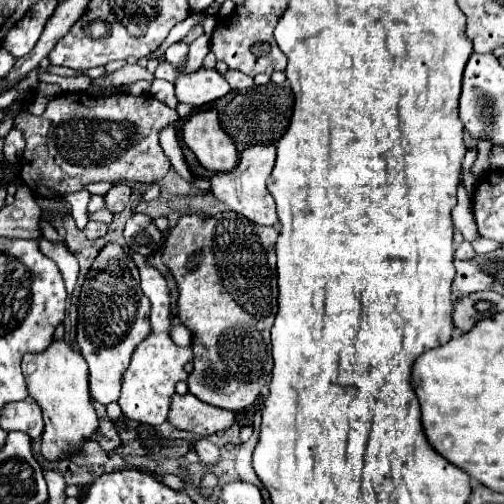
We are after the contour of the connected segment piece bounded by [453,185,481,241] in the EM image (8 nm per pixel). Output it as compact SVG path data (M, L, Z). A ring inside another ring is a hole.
M459 185L459 193L457 193L457 207L453 209L453 223L455 227L463 233L463 239L465 241L475 241L479 239L479 231L477 231L477 225L475 225L475 219L471 215L471 201L469 201L469 195L467 191L463 189L463 185Z

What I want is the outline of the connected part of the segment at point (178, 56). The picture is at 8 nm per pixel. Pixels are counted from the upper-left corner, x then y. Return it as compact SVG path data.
M177 41L177 43L173 43L173 45L165 51L165 59L179 69L179 66L183 66L187 62L188 51L189 45L187 45L187 43Z

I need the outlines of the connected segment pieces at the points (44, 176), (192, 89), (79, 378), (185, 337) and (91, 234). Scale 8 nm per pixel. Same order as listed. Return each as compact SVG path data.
M65 93L49 101L47 111L41 117L21 109L13 119L13 127L21 129L25 137L21 179L31 189L47 189L45 197L55 201L61 201L65 193L81 191L85 185L97 181L153 185L163 179L171 167L159 145L159 131L177 119L179 115L175 109L149 93L137 97L117 93L105 99L89 97L85 93L67 97Z
M201 69L191 75L181 75L175 81L175 93L179 103L187 103L193 109L209 105L231 91L229 83L215 69Z
M53 341L41 355L23 355L21 369L27 381L29 397L37 401L43 411L45 431L41 435L41 455L45 461L57 465L65 459L83 453L83 445L99 429L89 393L89 371L83 355L65 341Z
M177 321L177 323L173 323L173 325L169 327L169 333L171 333L171 339L175 339L175 343L177 343L177 345L189 347L189 339L191 339L189 329L187 329L187 327L181 327L181 323L179 323L179 321Z
M89 221L83 231L85 231L85 237L87 239L99 239L99 237L105 237L107 225L101 223L101 221Z

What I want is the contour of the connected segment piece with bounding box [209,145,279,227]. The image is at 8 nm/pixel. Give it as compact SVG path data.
M253 145L241 153L239 165L233 171L217 173L209 179L211 193L221 203L225 203L231 211L245 215L249 221L253 221L257 225L273 227L279 219L277 219L277 211L275 211L275 199L271 197L271 193L265 187L265 181L271 175L273 165L275 165L275 145Z

